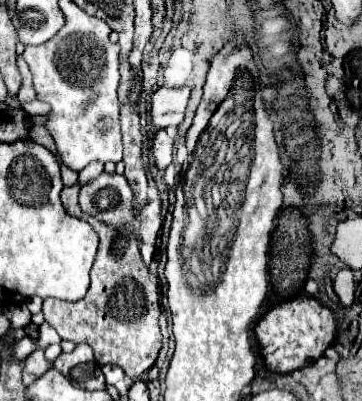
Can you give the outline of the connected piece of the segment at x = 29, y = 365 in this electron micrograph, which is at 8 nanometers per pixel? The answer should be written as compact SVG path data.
M36 349L34 353L30 353L24 359L24 369L22 369L22 381L24 385L32 385L40 375L44 375L44 371L48 371L50 363L44 357L42 349Z

